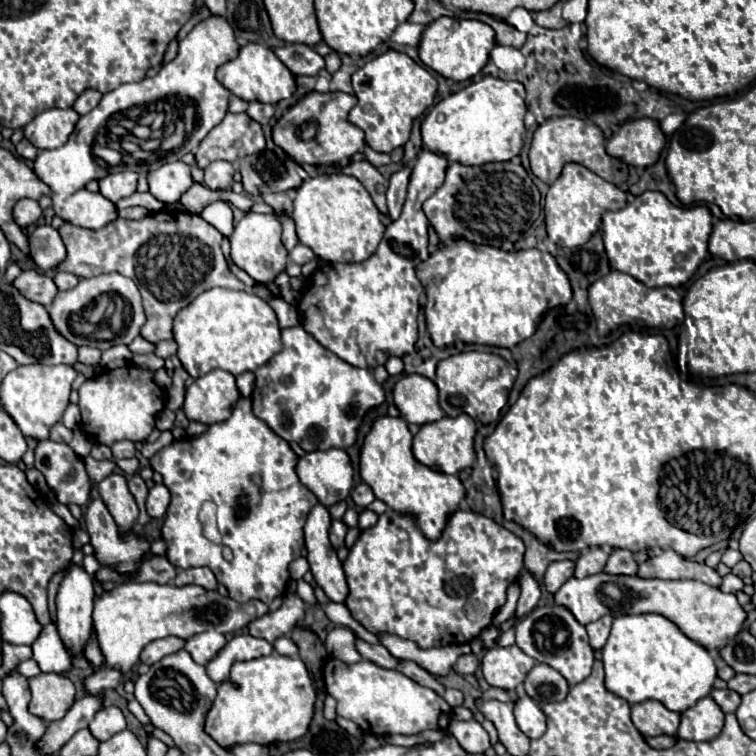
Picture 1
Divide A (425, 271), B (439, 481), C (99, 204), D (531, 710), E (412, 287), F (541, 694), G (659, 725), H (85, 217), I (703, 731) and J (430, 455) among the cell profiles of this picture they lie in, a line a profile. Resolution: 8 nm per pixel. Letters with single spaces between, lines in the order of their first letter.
A
B
C H
D
E
F
G
I
J

